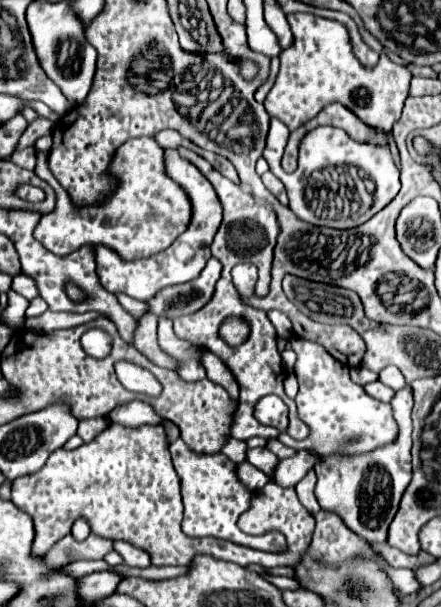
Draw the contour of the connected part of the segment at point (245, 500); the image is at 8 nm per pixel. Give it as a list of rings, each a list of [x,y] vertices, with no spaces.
[[[182,438],[174,440],[170,444],[172,462],[180,476],[182,486],[182,500],[184,500],[184,522],[182,530],[188,536],[214,536],[222,540],[230,540],[240,546],[248,546],[254,550],[264,552],[286,552],[286,539],[280,532],[272,531],[262,536],[250,536],[244,534],[238,528],[238,518],[244,510],[250,508],[254,492],[244,486],[236,474],[236,464],[229,460],[224,454],[199,455],[186,448]]]

